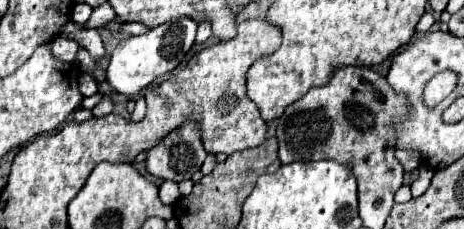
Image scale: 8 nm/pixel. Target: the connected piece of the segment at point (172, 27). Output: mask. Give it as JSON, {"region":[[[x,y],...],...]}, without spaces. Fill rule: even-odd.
{"region":[[[179,18],[173,22],[165,22],[141,36],[131,36],[121,40],[111,54],[107,68],[107,82],[125,96],[133,96],[141,92],[155,78],[173,72],[181,64],[181,60],[195,42],[195,32],[197,32],[197,24],[191,18]]]}

